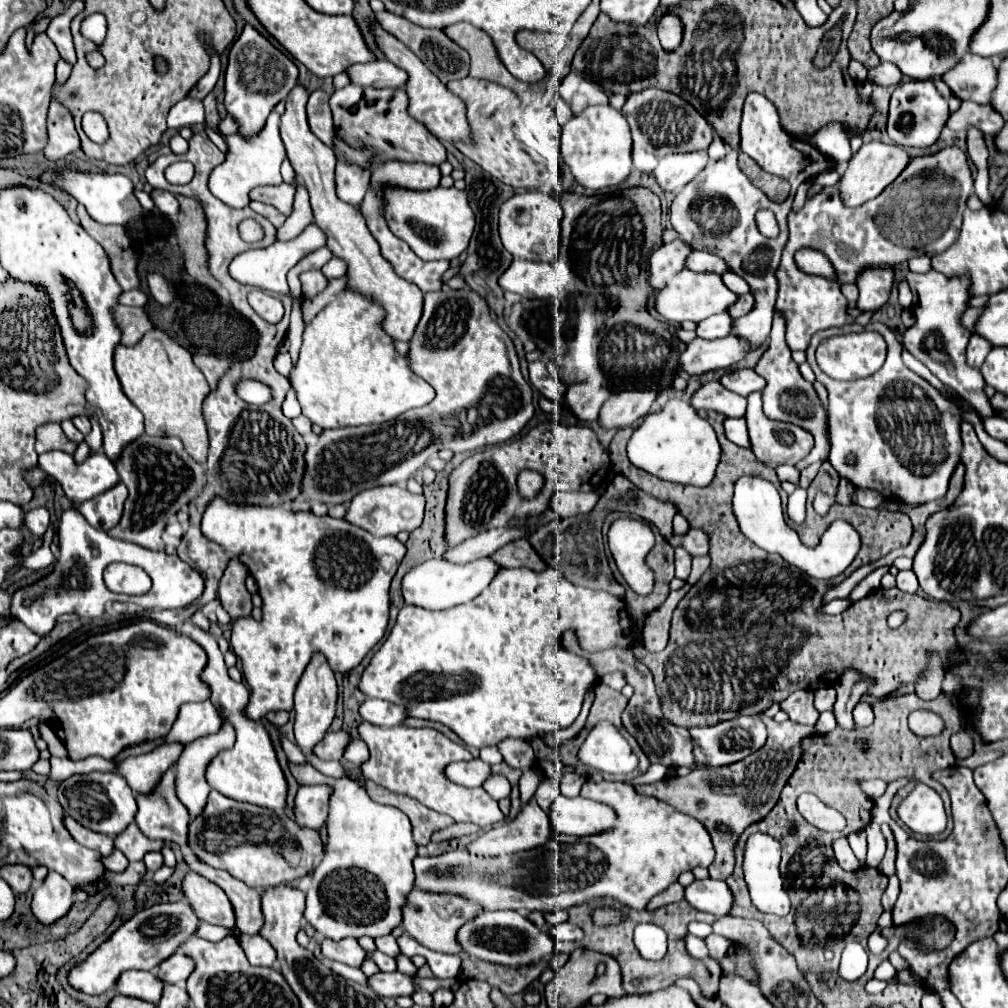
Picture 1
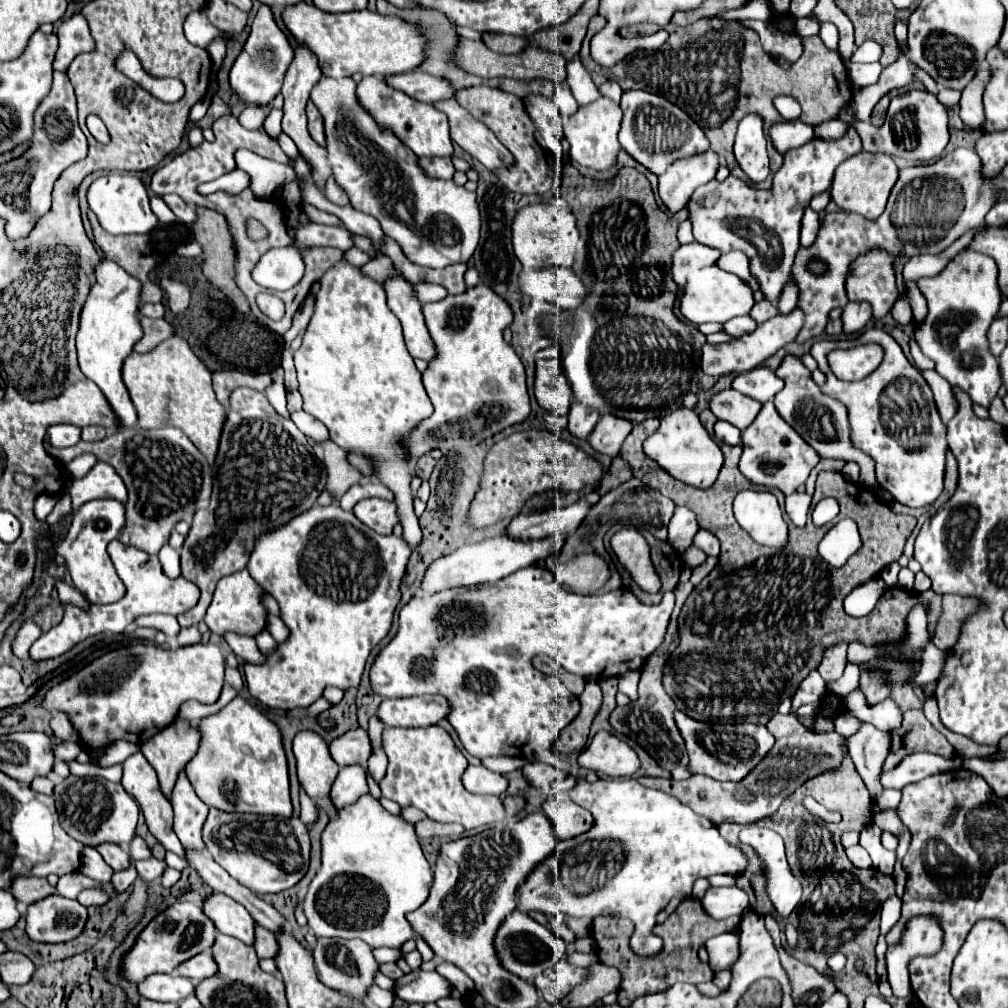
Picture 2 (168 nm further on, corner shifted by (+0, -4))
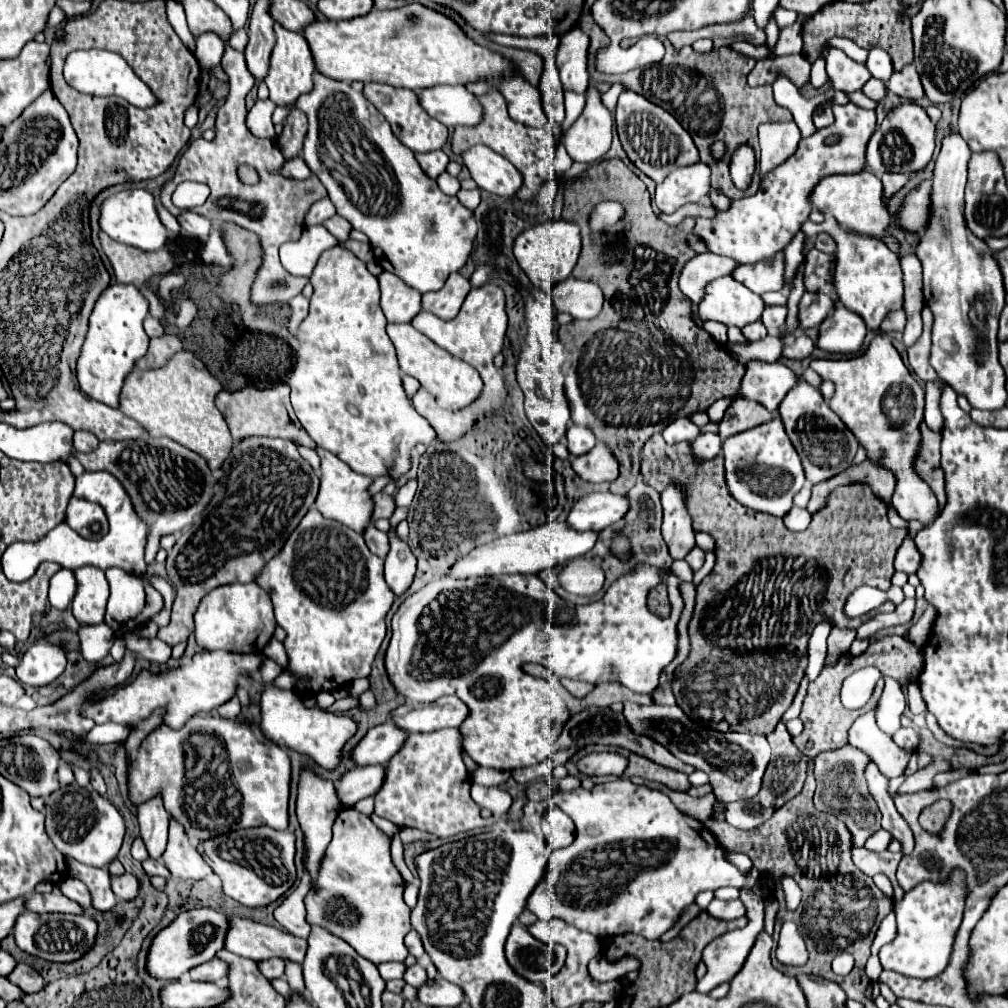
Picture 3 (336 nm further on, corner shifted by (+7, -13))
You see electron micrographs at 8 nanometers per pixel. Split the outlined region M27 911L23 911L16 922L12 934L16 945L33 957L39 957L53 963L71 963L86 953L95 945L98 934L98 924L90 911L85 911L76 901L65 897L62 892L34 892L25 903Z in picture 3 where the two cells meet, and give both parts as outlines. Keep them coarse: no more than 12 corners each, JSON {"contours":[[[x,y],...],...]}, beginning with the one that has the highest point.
{"contours":[[[34,892],[25,903],[33,913],[79,915],[85,909],[62,892]],[[23,911],[12,930],[33,957],[71,963],[95,945],[83,914]]]}

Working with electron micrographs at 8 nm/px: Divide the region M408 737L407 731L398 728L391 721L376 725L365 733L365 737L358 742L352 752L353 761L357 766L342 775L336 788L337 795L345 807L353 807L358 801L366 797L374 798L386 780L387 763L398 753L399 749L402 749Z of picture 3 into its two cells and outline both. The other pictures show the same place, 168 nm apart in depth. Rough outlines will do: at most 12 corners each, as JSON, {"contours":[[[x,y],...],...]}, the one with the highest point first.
{"contours":[[[394,723],[370,728],[353,749],[357,766],[387,765],[409,733]],[[386,765],[356,766],[336,788],[345,807],[374,798]]]}

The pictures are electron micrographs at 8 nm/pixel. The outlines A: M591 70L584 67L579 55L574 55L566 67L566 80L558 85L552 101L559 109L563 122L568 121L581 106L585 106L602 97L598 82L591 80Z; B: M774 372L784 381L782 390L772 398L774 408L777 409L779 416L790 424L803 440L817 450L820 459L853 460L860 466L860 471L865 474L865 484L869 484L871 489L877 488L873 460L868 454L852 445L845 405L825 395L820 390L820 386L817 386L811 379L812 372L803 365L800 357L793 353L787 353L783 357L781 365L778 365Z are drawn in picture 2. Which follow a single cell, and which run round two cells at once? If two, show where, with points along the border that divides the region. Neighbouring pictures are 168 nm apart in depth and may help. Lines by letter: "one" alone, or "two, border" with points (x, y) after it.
A: two, border (565, 82), (572, 97), (580, 106)
B: one

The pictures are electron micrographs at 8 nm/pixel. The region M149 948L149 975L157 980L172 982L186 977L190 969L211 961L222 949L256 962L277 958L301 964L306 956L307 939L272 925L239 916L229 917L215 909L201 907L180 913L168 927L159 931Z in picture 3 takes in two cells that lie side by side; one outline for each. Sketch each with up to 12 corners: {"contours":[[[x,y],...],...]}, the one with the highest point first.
{"contours":[[[189,909],[159,931],[147,971],[172,982],[225,949],[230,919]],[[229,917],[225,949],[256,962],[304,962],[307,939]]]}

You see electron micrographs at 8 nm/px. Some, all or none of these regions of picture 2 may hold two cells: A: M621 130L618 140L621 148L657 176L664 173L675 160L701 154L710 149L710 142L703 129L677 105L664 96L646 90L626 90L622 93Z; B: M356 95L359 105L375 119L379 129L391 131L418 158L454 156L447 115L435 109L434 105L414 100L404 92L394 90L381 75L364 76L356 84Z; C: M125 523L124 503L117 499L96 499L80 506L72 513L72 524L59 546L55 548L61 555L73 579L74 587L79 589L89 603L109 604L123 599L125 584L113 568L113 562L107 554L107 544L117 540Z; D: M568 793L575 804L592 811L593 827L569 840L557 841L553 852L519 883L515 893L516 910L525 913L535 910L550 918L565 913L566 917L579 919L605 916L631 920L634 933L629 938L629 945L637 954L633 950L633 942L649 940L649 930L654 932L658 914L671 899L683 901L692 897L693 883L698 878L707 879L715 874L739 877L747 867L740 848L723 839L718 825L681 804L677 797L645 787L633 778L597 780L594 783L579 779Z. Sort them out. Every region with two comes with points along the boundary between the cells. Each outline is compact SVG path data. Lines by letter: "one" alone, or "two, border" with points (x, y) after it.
A: one
B: one
C: one
D: one

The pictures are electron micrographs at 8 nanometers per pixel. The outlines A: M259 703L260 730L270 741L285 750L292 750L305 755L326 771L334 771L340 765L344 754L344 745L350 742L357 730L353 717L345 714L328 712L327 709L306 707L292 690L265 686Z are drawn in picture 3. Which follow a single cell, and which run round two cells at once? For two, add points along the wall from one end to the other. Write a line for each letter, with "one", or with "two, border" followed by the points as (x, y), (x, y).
A: one

